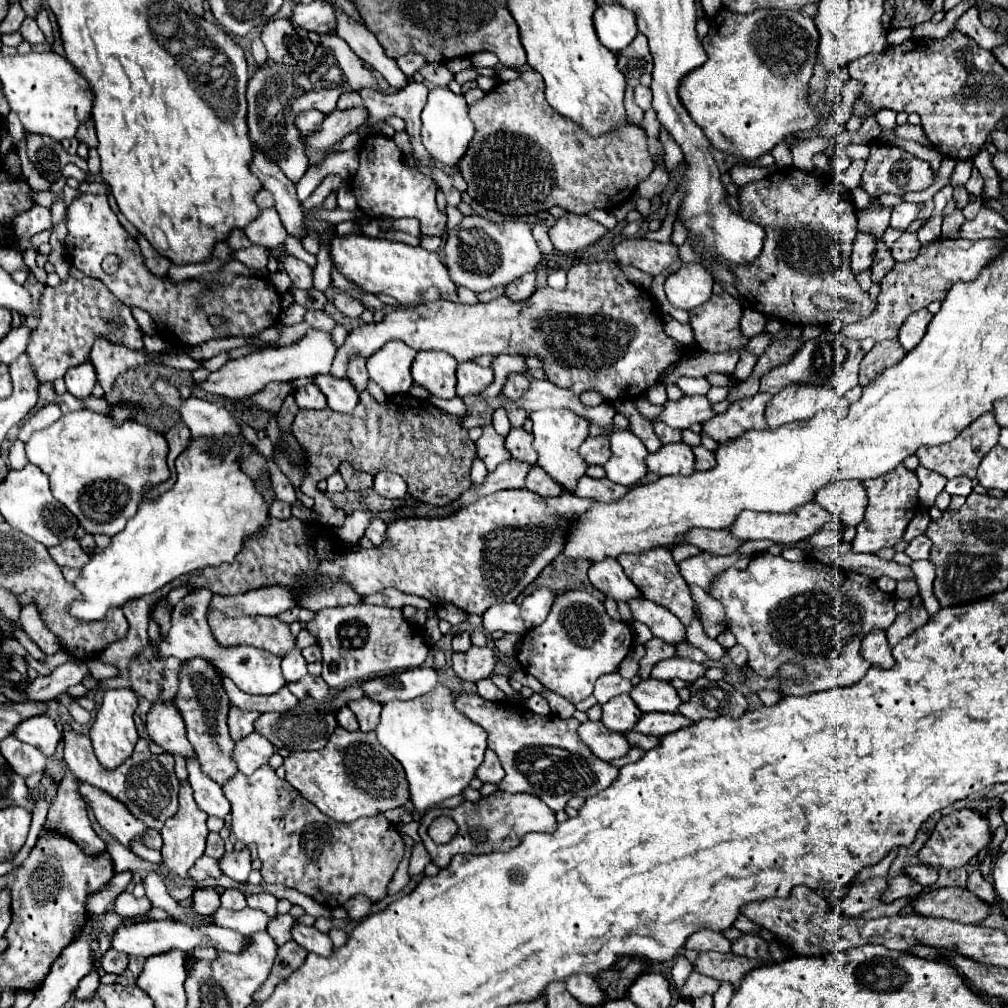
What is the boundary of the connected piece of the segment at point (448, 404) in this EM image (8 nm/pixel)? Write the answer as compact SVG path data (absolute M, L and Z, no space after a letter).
M430 396L428 400L430 401L430 403L432 403L432 405L449 414L456 415L459 417L464 417L468 415L468 411L464 402L458 396L450 400L444 400L436 398L434 396Z

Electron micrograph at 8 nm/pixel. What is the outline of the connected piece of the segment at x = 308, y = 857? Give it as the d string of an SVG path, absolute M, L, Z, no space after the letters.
M262 765L252 775L238 771L230 781L226 781L226 785L222 783L222 791L232 803L232 835L246 847L256 847L258 859L262 861L262 883L284 883L326 907L340 907L354 895L366 895L374 903L388 897L388 885L404 859L406 843L398 827L394 827L384 815L358 819L354 823L338 823L320 813L320 809L290 787L286 779L280 779L270 765Z

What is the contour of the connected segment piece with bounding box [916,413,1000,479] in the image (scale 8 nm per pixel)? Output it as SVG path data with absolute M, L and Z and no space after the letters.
M984 413L974 423L970 423L954 441L942 443L942 445L936 445L936 447L922 447L922 449L918 449L916 457L920 459L920 465L944 475L946 479L952 479L952 477L958 477L958 475L966 475L966 477L974 479L980 461L986 457L986 453L992 447L998 445L998 433L1000 433L1000 427L994 421L994 413Z

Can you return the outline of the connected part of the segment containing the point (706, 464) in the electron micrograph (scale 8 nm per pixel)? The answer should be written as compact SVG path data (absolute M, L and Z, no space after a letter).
M698 445L698 447L692 447L694 455L696 455L696 471L708 471L716 465L716 457L712 451L708 451L706 447Z

